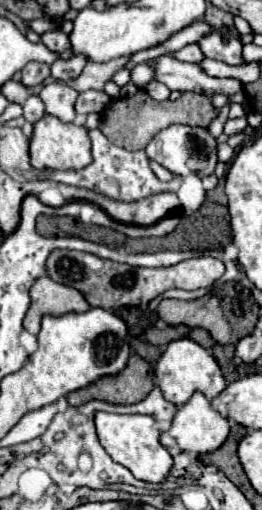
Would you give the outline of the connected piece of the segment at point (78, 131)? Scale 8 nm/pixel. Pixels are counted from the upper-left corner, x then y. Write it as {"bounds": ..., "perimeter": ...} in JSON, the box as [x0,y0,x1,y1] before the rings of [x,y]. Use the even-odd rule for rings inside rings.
{"bounds":[30,115,92,171],"perimeter":[[[44,115],[40,121],[34,123],[34,133],[30,139],[30,159],[32,159],[32,167],[38,171],[42,169],[60,169],[60,171],[84,169],[86,165],[92,163],[88,131],[74,123],[64,123],[58,117]]]}

